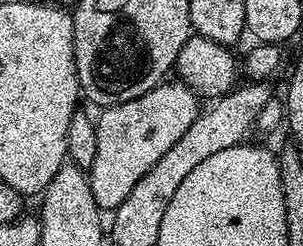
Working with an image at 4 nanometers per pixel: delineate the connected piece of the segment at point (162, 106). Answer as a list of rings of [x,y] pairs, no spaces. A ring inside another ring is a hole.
[[[161,82],[138,98],[130,98],[130,102],[115,104],[113,108],[103,109],[99,113],[101,116],[95,121],[97,154],[91,168],[87,169],[87,174],[90,186],[94,190],[94,198],[101,210],[115,210],[119,204],[126,202],[126,194],[130,194],[130,190],[138,186],[138,178],[142,178],[142,174],[146,174],[146,170],[150,170],[150,166],[154,166],[154,162],[158,162],[158,158],[162,158],[162,154],[166,154],[166,150],[170,150],[170,146],[174,146],[174,142],[178,142],[178,138],[182,138],[186,130],[190,130],[194,118],[200,115],[202,104],[199,104],[201,101],[197,93],[185,84],[168,83]]]

